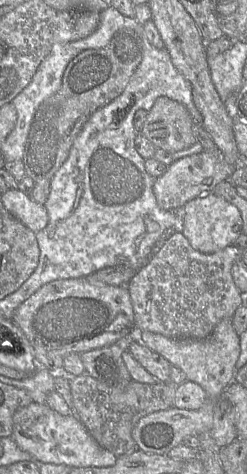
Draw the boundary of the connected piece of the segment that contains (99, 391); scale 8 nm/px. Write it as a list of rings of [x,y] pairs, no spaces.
[[[84,373],[71,377],[70,386],[75,415],[101,447],[119,457],[139,450],[132,437],[133,428],[144,416],[174,407],[178,385],[132,380],[125,388],[113,388]]]

